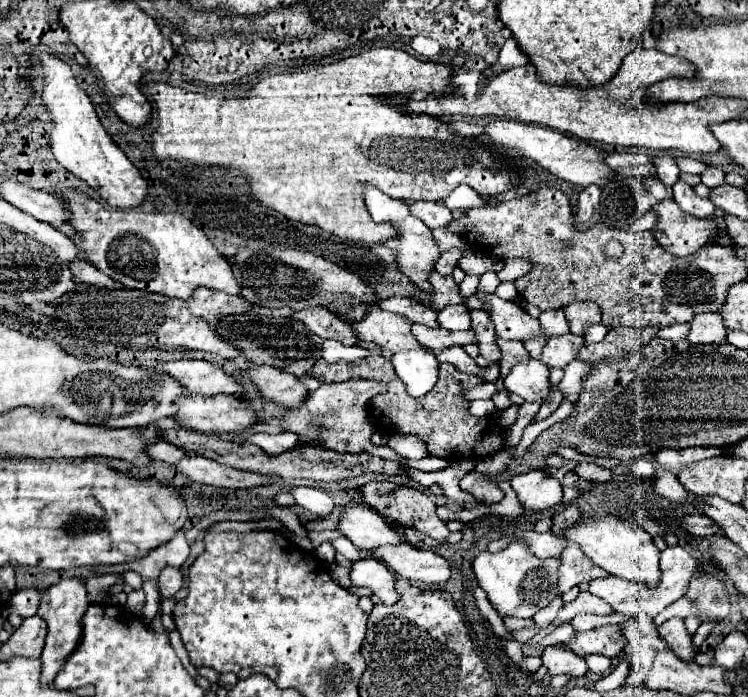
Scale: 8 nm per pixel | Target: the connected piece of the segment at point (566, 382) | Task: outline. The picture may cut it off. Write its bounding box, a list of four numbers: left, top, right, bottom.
[554,360,592,394]

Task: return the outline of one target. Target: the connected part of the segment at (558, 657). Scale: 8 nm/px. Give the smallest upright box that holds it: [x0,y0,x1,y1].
[542,644,588,678]

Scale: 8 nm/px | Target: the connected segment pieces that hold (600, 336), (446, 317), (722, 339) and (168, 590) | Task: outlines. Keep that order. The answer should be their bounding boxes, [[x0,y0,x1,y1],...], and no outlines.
[[584,324,608,342],[438,306,470,330],[686,314,728,344],[158,568,182,598]]

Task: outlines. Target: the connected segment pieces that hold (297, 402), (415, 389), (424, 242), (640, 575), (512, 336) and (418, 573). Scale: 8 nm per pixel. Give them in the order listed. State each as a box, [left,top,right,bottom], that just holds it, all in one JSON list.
[[246,366,310,410],[392,350,438,398],[366,186,440,292],[564,512,660,590],[480,294,546,340],[360,544,450,586]]

